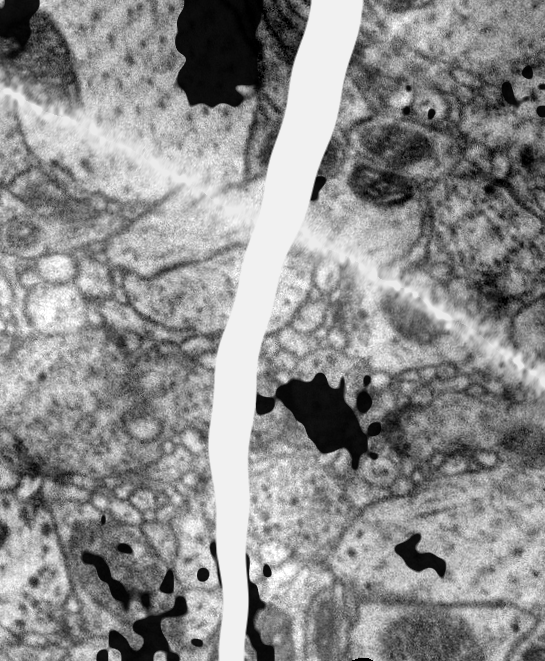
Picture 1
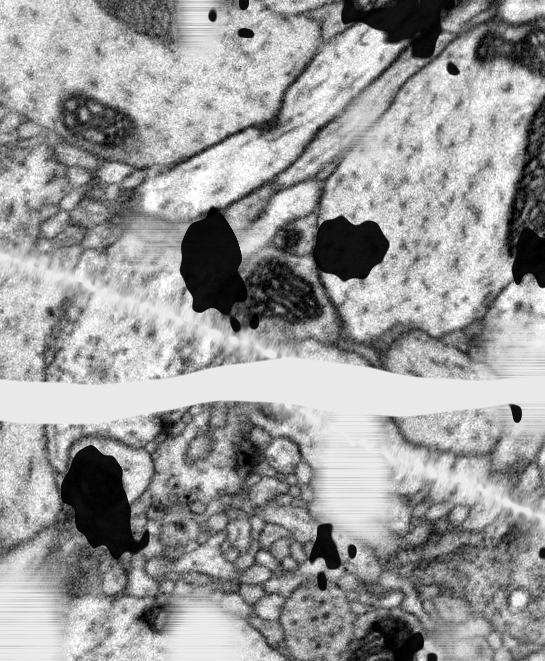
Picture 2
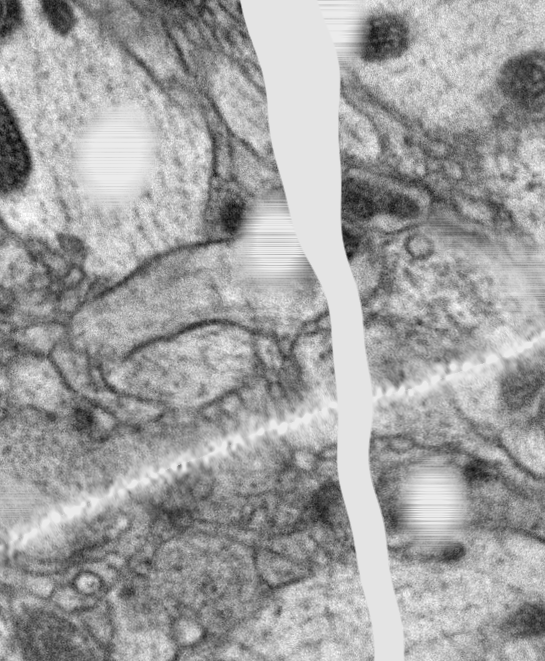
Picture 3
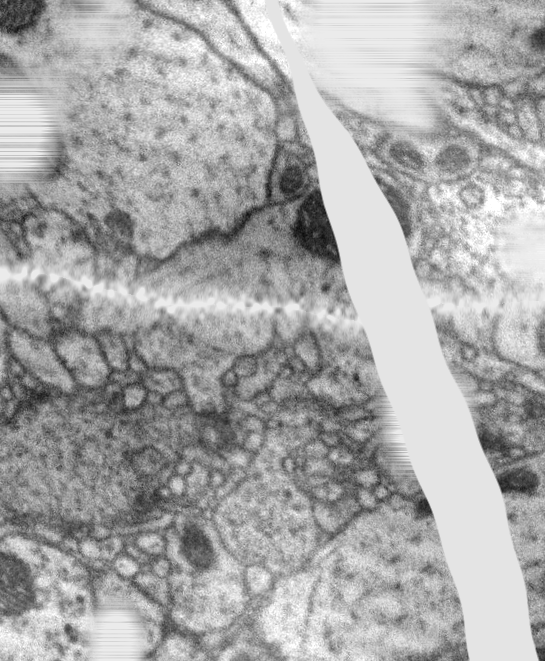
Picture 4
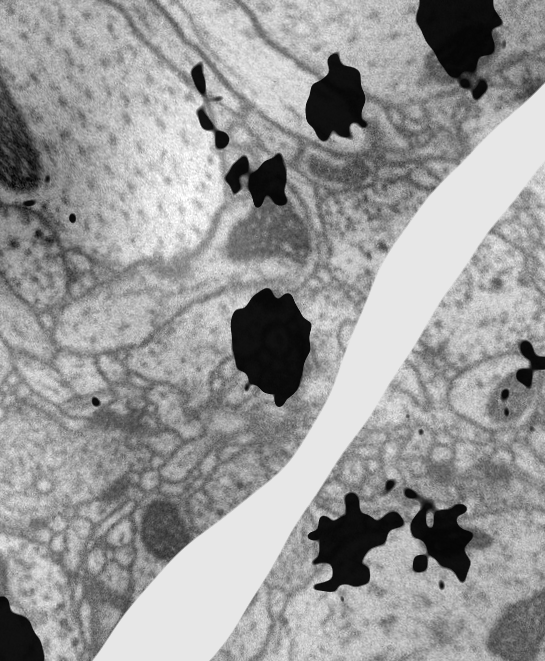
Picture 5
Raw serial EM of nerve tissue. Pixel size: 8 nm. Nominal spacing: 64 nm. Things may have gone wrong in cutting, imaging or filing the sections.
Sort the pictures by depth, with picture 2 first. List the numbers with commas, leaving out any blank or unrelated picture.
2, 5, 4, 3, 1

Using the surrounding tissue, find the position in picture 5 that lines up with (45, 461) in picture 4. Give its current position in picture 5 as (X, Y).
(24, 456)

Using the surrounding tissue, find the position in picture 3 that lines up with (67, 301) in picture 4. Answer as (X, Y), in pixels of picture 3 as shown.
(34, 332)

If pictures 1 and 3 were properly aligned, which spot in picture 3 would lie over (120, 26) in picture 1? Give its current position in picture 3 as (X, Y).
(65, 88)

